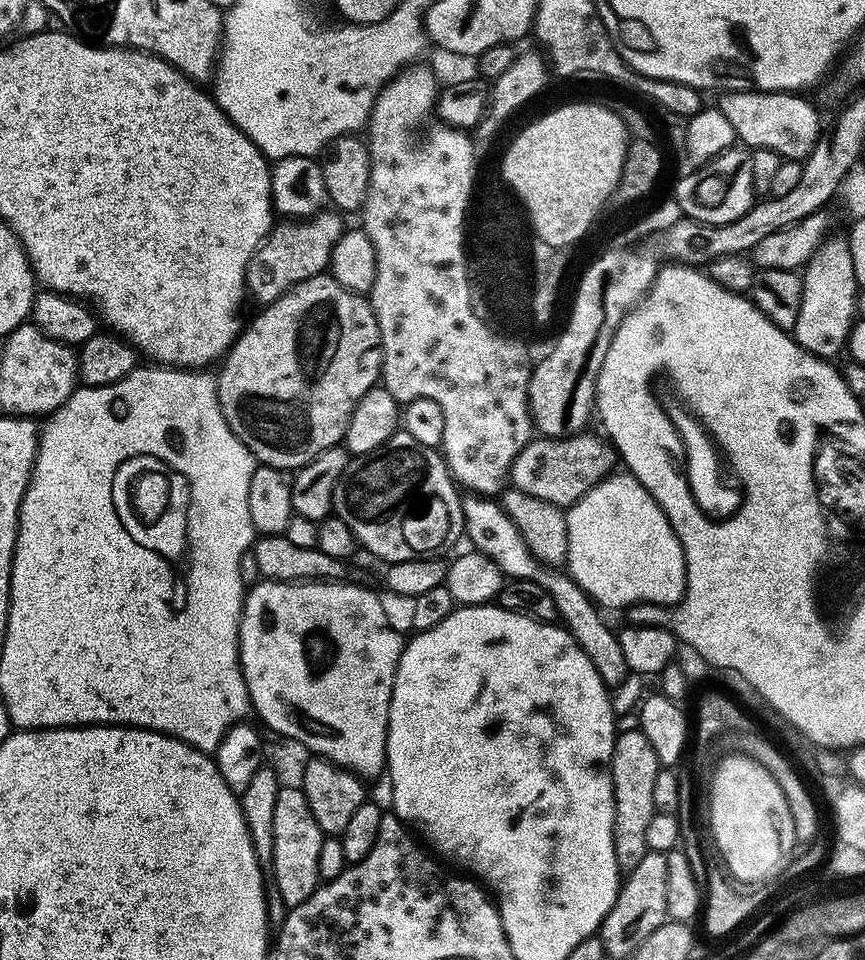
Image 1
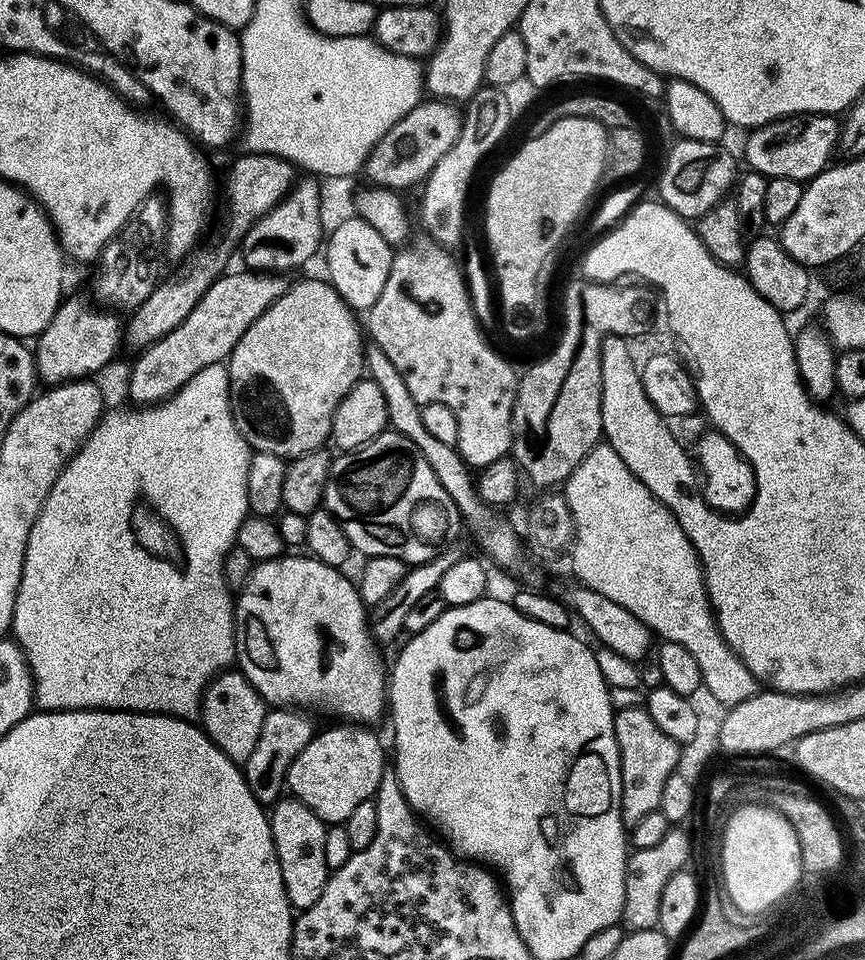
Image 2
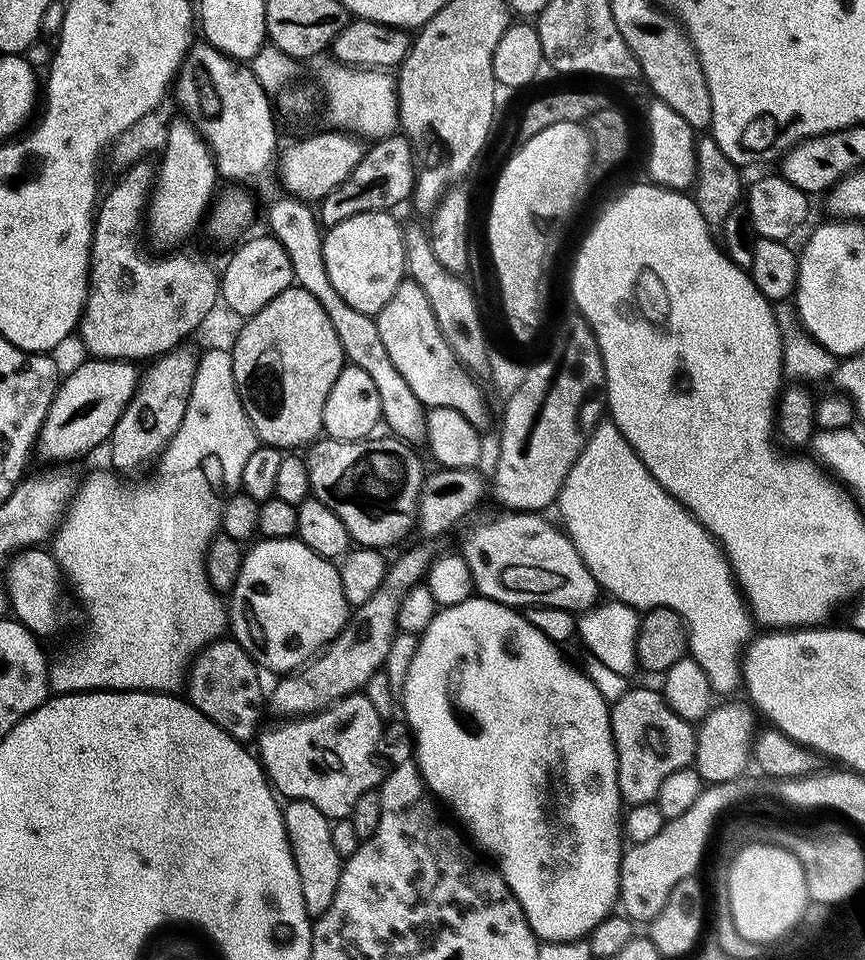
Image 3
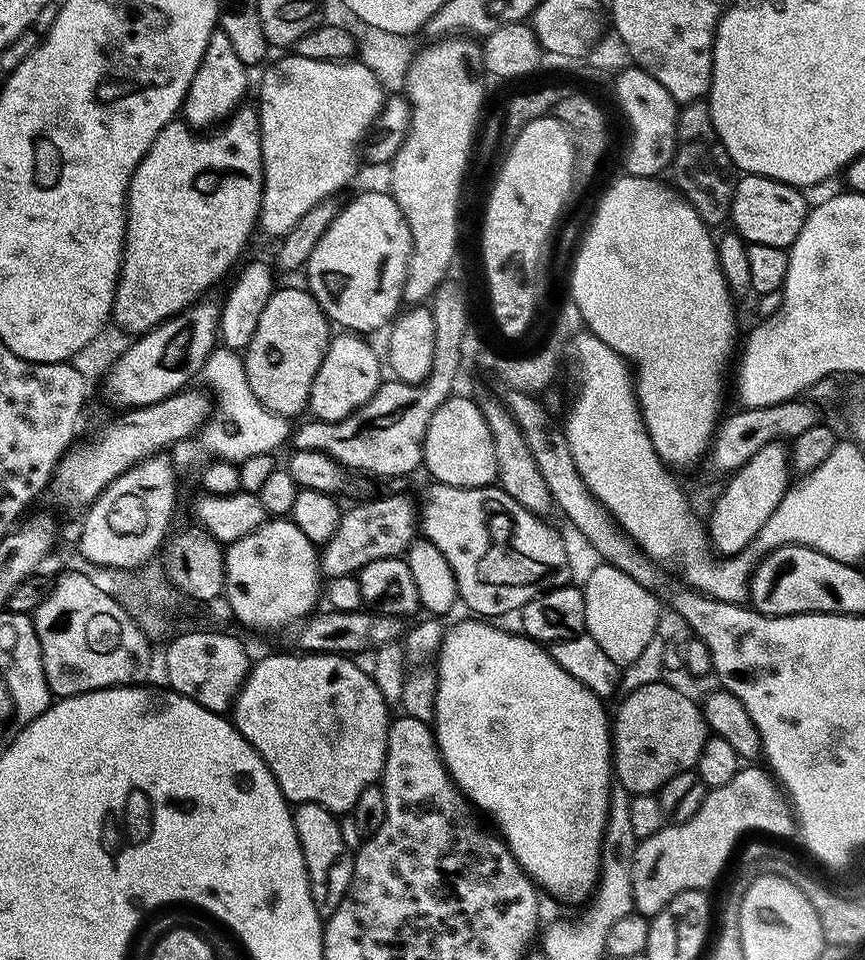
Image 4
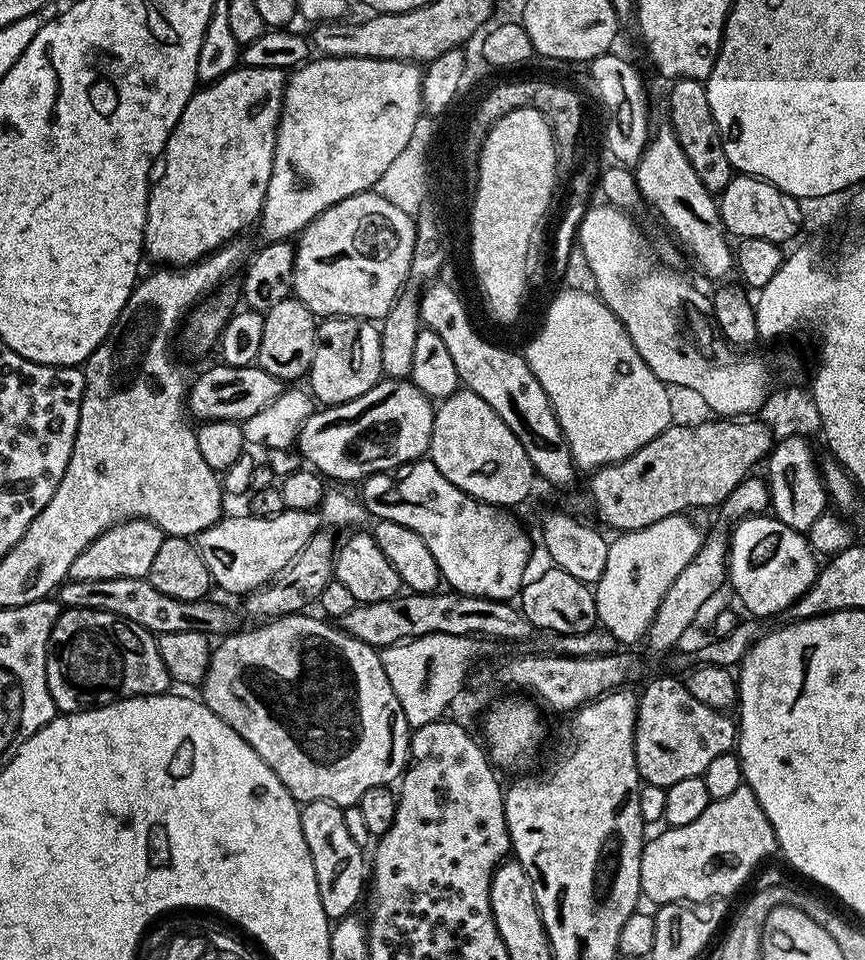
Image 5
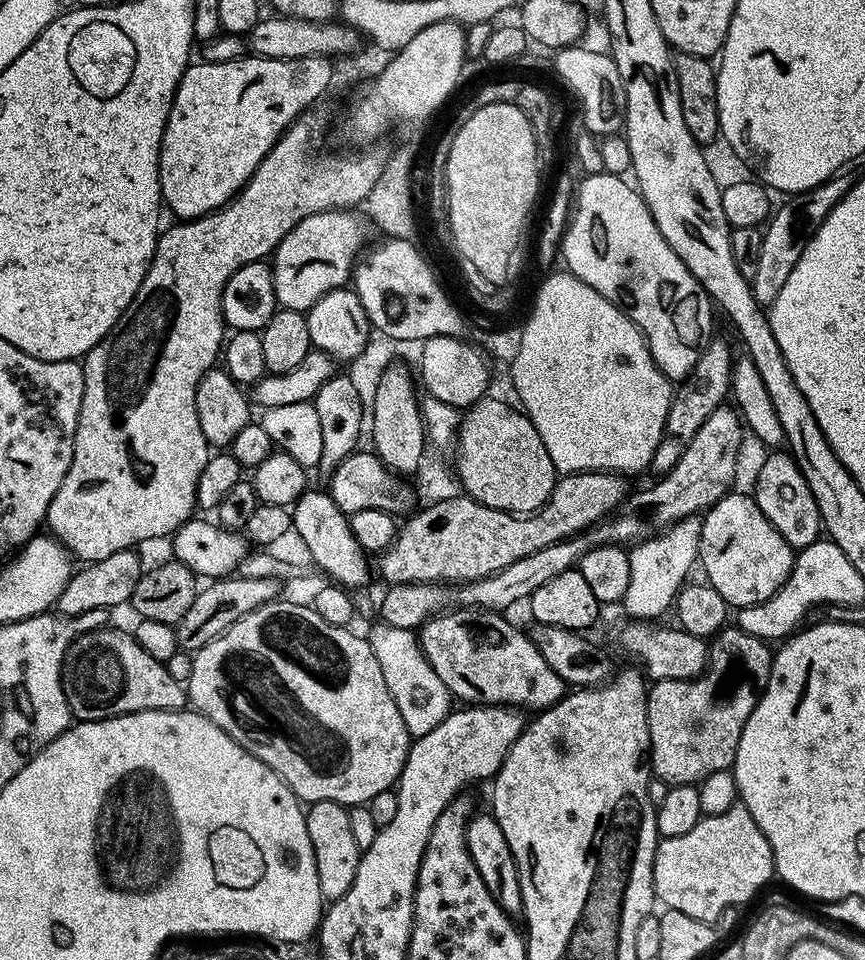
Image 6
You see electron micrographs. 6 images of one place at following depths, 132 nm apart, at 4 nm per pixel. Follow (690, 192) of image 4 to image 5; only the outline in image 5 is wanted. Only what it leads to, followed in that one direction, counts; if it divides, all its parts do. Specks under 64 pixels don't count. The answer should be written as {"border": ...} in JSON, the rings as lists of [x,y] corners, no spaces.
{"border":[[[677,80],[669,88],[672,88],[668,92],[668,106],[670,108],[668,114],[672,118],[670,121],[672,133],[678,138],[686,158],[690,158],[690,166],[694,166],[698,178],[702,178],[705,186],[710,190],[723,189],[730,179],[730,165],[720,141],[718,122],[714,122],[714,110],[710,110],[707,83],[702,80]]]}

